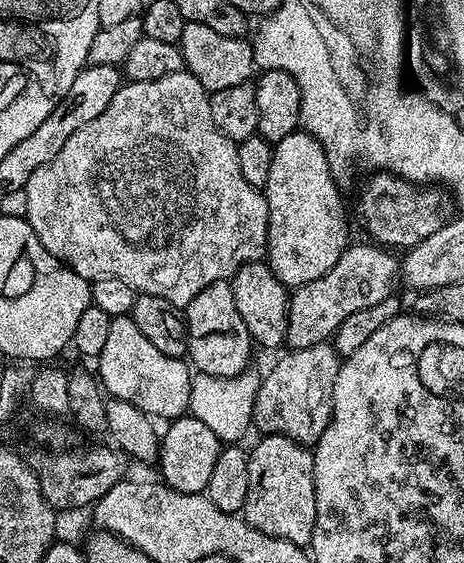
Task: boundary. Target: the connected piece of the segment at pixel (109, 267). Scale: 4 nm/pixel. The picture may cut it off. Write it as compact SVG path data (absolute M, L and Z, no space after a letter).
M185 69L174 72L174 76L162 76L162 80L125 81L114 94L114 100L106 104L106 112L102 112L102 116L97 116L95 120L90 120L90 124L82 124L82 128L78 128L78 132L74 132L74 136L62 144L62 152L58 152L50 164L42 164L42 168L30 176L23 190L26 192L26 220L38 240L42 240L46 252L53 254L59 262L78 272L78 276L89 280L126 280L126 284L133 286L139 293L162 296L162 300L177 308L188 306L190 300L202 292L202 288L215 282L231 280L238 268L261 261L268 252L268 200L257 187L247 182L246 176L242 176L236 143L218 132L214 119L210 117L209 91L204 90L196 77Z

